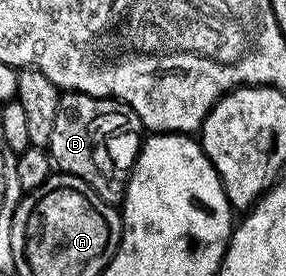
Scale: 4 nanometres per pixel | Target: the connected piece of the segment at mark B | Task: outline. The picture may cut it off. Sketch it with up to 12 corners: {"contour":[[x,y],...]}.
{"contour":[[63,93],[52,164],[122,204],[144,125],[127,103]]}

